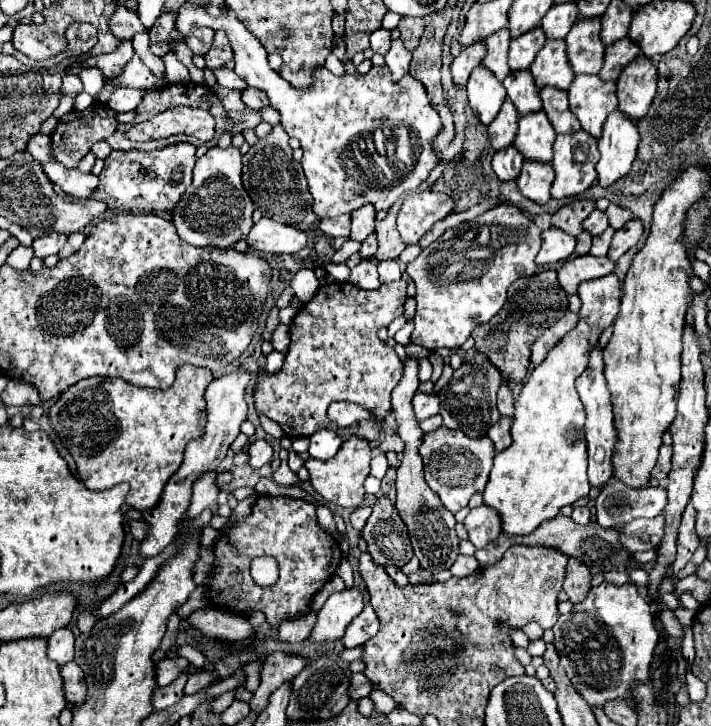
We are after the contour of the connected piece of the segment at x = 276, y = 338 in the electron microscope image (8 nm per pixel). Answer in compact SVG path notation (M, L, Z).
M279 324L279 326L275 328L275 332L273 332L271 342L273 342L273 348L275 348L275 350L287 352L287 348L289 348L289 328L283 326L283 324Z

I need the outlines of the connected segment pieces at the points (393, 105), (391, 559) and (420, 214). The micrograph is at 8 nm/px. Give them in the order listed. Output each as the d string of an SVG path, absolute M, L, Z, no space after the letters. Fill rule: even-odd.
M183 4L181 6L179 18L175 22L175 30L179 32L181 38L171 40L169 50L175 52L177 46L183 44L185 38L189 36L189 30L195 30L201 26L209 26L213 30L221 28L227 32L231 48L235 52L235 72L249 86L265 90L271 106L277 108L281 114L281 124L285 132L291 138L297 138L301 142L301 148L303 148L301 166L309 182L309 192L315 200L313 212L319 218L351 212L369 202L367 186L363 182L365 170L357 168L357 172L353 174L347 172L345 148L349 142L357 140L361 132L373 132L377 124L389 126L389 122L401 122L403 126L407 126L413 132L413 136L419 138L421 146L419 146L415 166L409 172L411 176L427 178L429 172L437 166L437 152L433 150L433 138L437 138L437 134L443 130L443 124L439 120L437 110L429 102L425 86L417 78L407 74L399 82L393 82L387 66L373 66L367 74L359 74L359 72L347 74L345 72L341 76L331 74L325 66L315 66L311 86L295 88L289 82L285 82L285 78L281 78L277 72L269 68L265 48L251 32L247 32L243 22L239 22L233 12L229 12L223 18L211 18L203 10L203 6L205 4L199 4L199 6Z
M387 496L377 498L373 504L373 514L361 530L361 536L367 542L367 552L373 562L379 566L403 566L413 556L407 526Z
M417 192L407 196L399 216L397 216L397 230L405 244L419 244L425 232L433 228L435 222L443 220L455 208L455 200L443 192Z

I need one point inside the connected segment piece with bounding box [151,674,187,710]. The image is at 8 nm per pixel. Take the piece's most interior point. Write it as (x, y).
(164, 696)

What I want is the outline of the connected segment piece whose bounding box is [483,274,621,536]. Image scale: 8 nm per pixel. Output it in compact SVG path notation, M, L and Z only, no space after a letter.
M615 274L581 282L579 324L533 368L515 402L515 420L511 426L513 444L495 454L489 482L483 492L483 504L501 516L503 534L529 534L541 522L555 518L563 506L589 494L587 448L585 448L585 412L573 386L577 374L587 368L589 350L601 332L615 320L621 300L621 284Z

